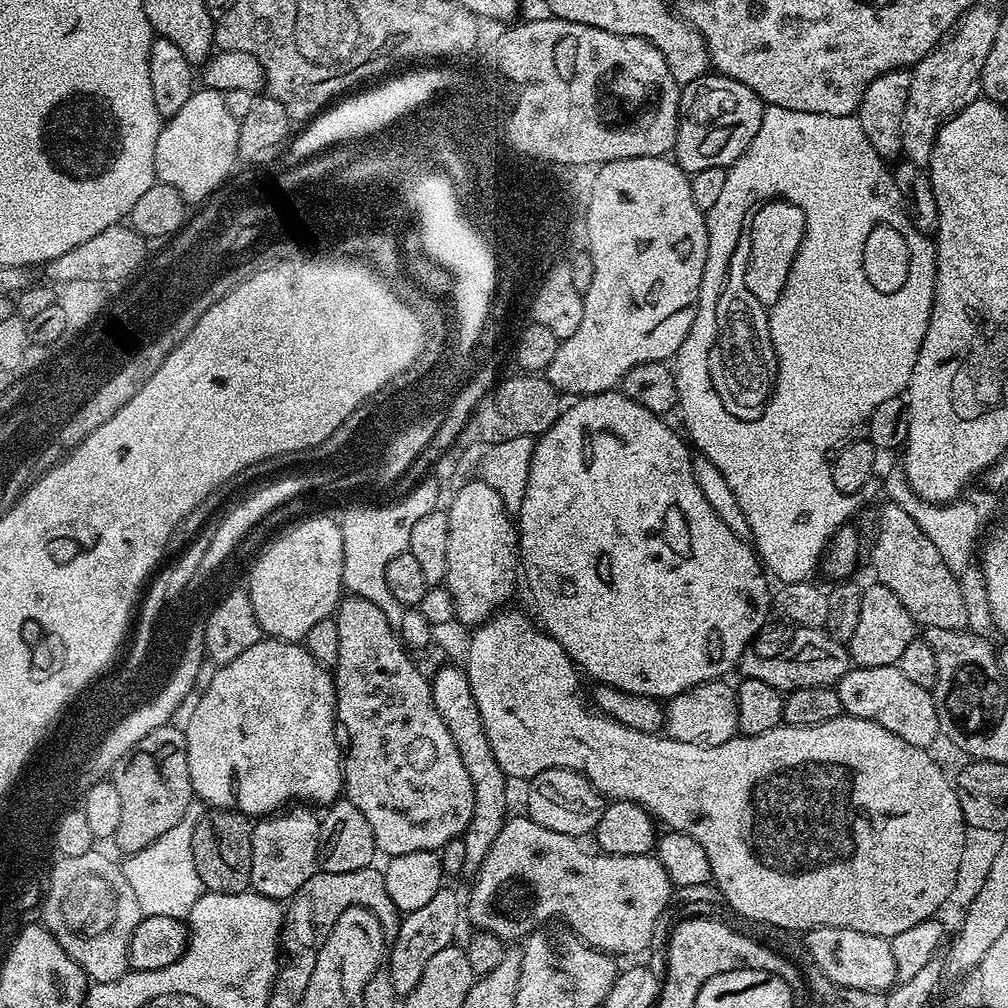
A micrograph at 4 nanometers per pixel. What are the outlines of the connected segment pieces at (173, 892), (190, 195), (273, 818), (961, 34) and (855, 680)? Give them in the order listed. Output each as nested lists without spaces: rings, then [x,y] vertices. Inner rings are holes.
[[[191,815],[182,818],[174,830],[162,834],[150,846],[141,852],[133,852],[123,861],[126,882],[130,882],[134,890],[134,898],[138,898],[138,906],[144,916],[178,916],[187,917],[188,911],[198,902],[205,891],[202,878],[198,878],[198,870],[194,866],[192,853],[192,835],[196,820]]]
[[[201,87],[193,91],[186,106],[178,114],[167,117],[166,123],[158,134],[158,163],[156,179],[161,184],[171,184],[178,190],[185,201],[207,201],[212,195],[212,186],[222,164],[231,160],[238,150],[238,130],[240,121],[230,114],[224,101],[224,93],[215,92],[212,88]],[[180,179],[189,180],[192,184],[183,184]]]
[[[292,806],[287,810],[257,819],[253,823],[250,858],[251,891],[271,900],[287,902],[302,886],[302,882],[309,880],[318,870],[316,859],[320,816],[311,810],[313,811],[308,806]]]
[[[977,3],[961,16],[955,28],[911,69],[910,94],[906,98],[906,110],[902,114],[903,155],[911,164],[927,169],[932,163],[932,151],[936,135],[949,116],[955,116],[966,106],[981,99],[982,66],[986,66],[986,54],[994,46],[994,34],[998,34],[1000,12]]]
[[[895,664],[849,667],[834,687],[841,709],[847,715],[878,722],[878,726],[898,734],[898,738],[902,738],[902,742],[910,742],[910,746],[931,749],[936,736],[941,735],[935,695],[929,689],[910,682],[910,678],[906,678],[906,674],[902,674],[902,670]]]

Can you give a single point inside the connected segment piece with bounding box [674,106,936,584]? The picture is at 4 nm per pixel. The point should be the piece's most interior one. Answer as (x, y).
(843, 350)

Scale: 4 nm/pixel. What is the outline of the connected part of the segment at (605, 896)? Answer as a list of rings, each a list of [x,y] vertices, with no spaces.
[[[527,814],[515,816],[505,820],[502,830],[498,830],[498,838],[494,838],[479,869],[480,881],[473,886],[472,897],[466,900],[467,919],[469,916],[479,931],[493,932],[505,942],[520,942],[516,940],[558,916],[581,940],[609,954],[636,952],[651,938],[674,891],[668,872],[655,855],[610,856],[587,852],[577,837],[547,829]]]

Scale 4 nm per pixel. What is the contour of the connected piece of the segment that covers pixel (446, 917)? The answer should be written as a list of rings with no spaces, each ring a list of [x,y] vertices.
[[[442,886],[426,906],[418,906],[418,910],[403,913],[398,934],[390,941],[390,951],[386,956],[386,970],[394,982],[397,997],[408,995],[414,986],[418,986],[418,978],[422,978],[422,970],[426,970],[426,962],[438,954],[438,950],[449,947],[456,936],[456,927],[462,920],[462,900],[459,900],[448,886]]]

